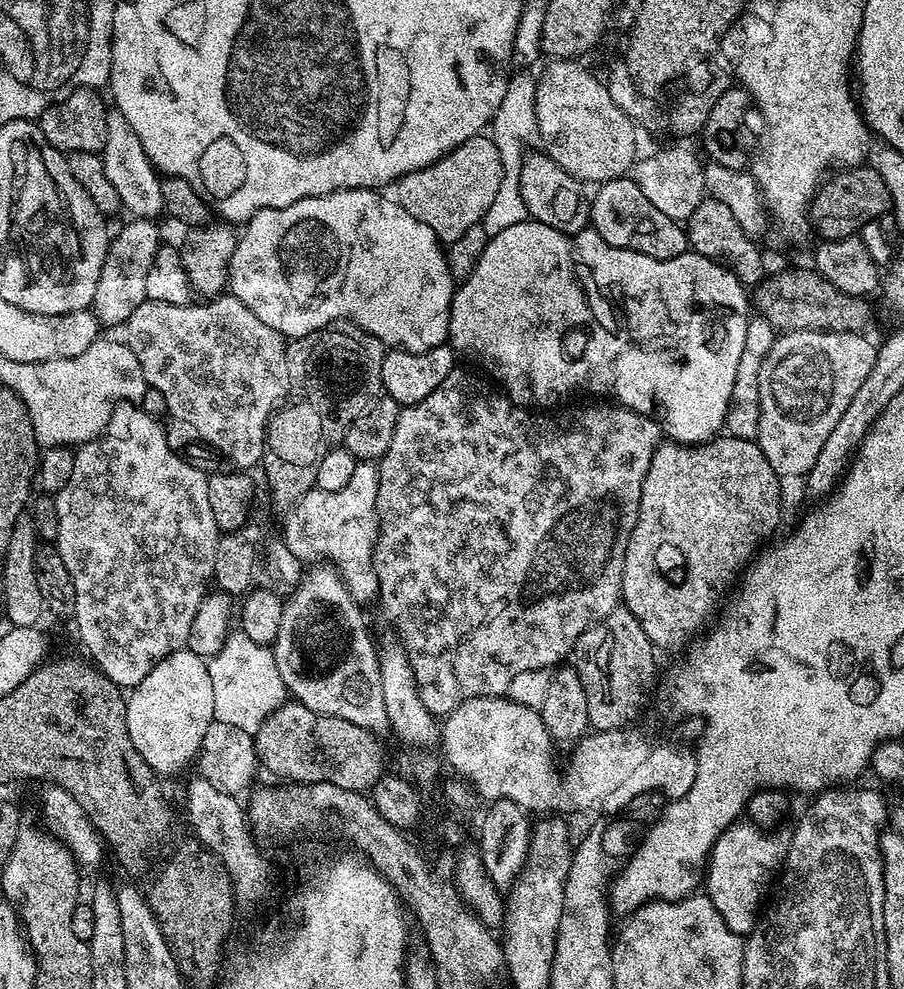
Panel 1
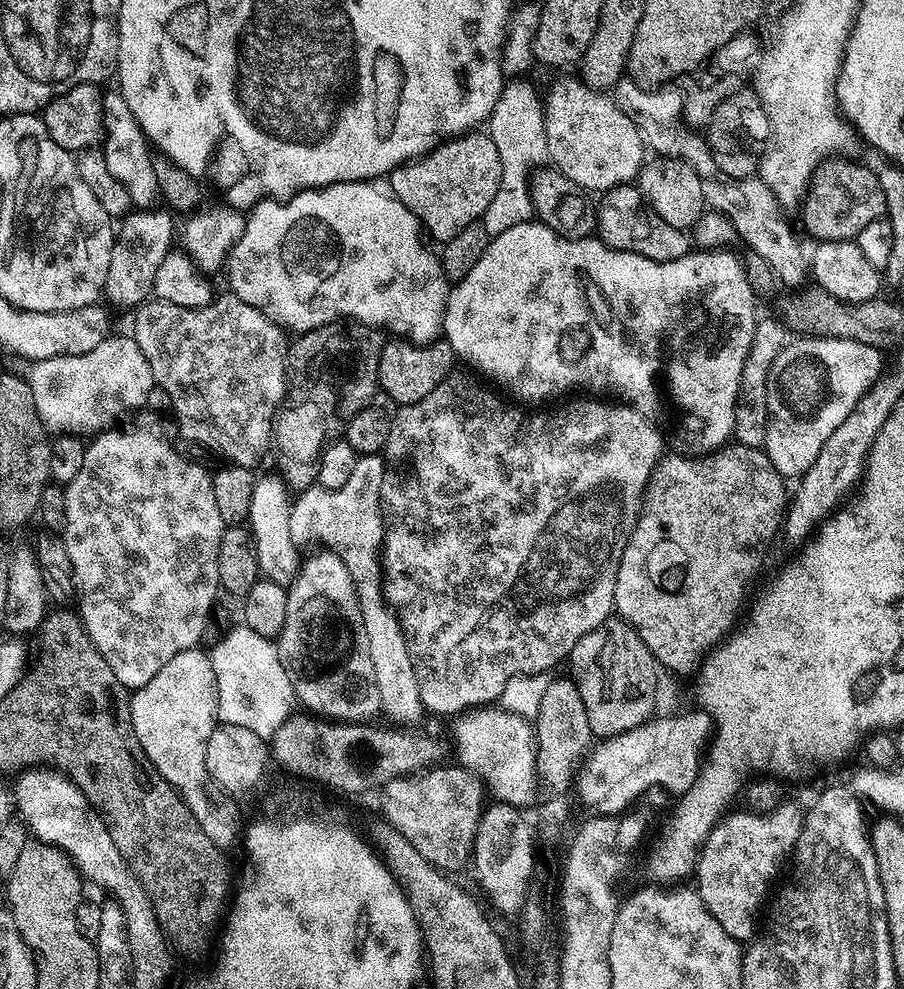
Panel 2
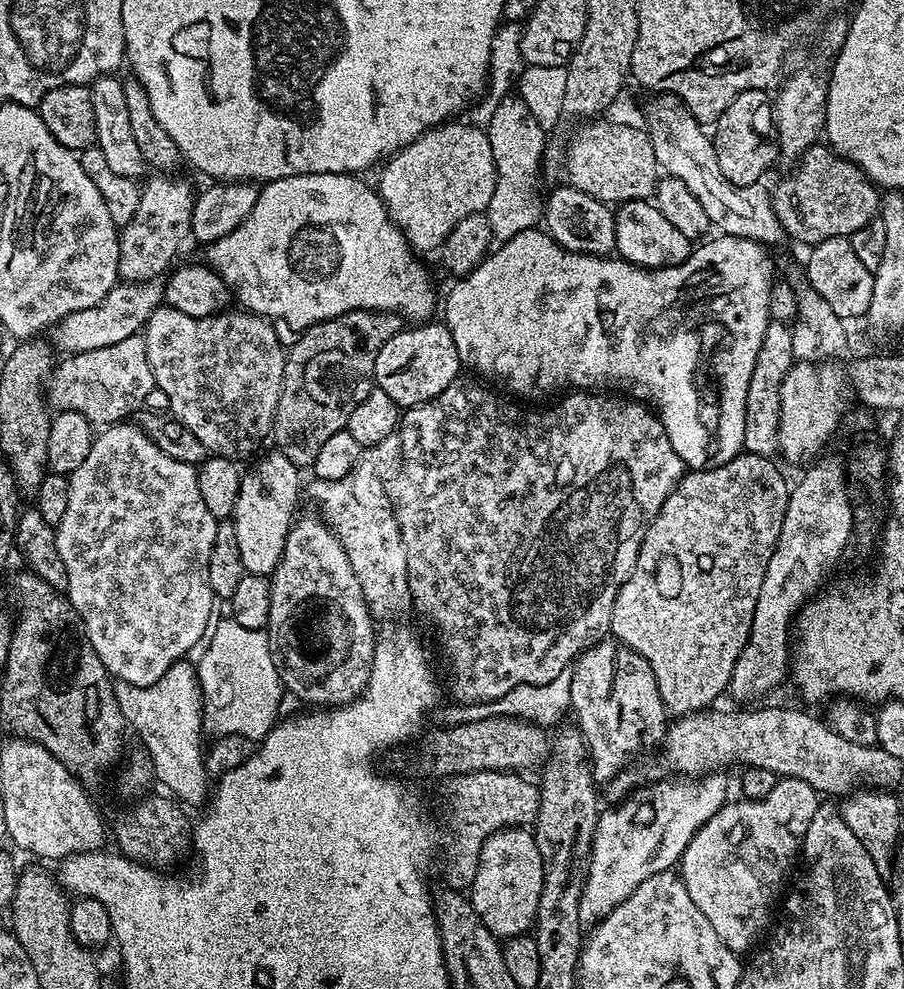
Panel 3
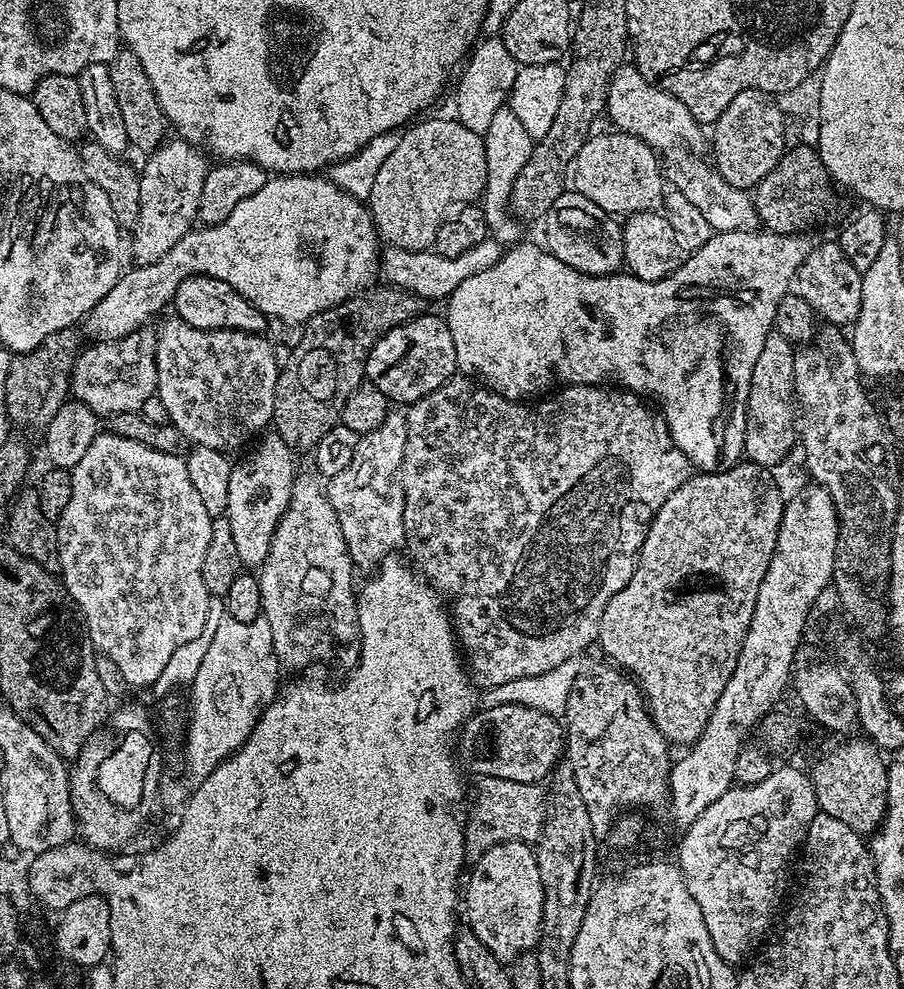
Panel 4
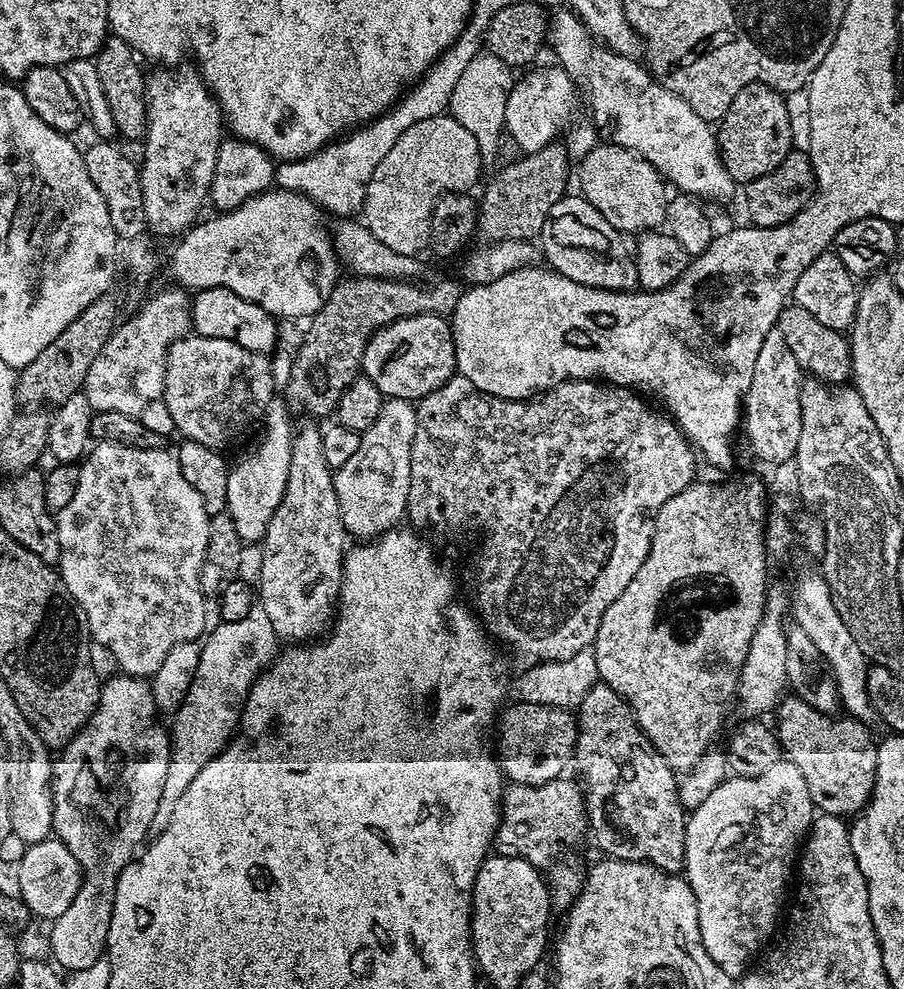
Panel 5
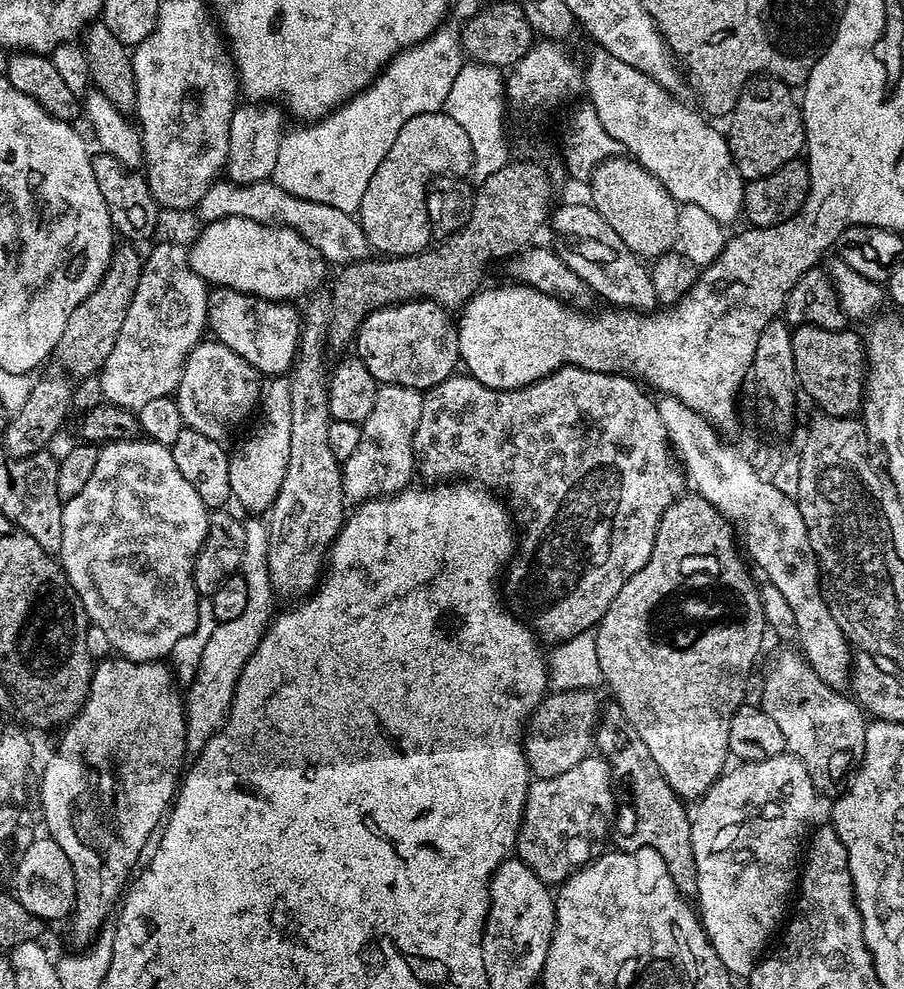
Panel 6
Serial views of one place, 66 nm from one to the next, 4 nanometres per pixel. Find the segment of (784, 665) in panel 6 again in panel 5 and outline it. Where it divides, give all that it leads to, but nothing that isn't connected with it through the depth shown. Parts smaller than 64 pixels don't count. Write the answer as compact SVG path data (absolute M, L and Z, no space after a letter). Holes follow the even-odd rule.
M795 694L780 700L774 716L777 716L774 731L783 755L806 778L806 790L810 790L813 805L821 813L841 818L863 812L876 786L878 766L878 744L868 733L869 725L848 714L820 713Z

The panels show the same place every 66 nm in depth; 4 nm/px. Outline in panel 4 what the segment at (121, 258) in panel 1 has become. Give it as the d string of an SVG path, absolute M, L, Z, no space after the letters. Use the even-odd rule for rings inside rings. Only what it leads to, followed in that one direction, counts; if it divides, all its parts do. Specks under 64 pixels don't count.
M183 138L175 139L162 143L145 159L148 161L144 168L139 169L142 206L138 209L136 227L130 232L132 256L136 259L133 261L137 265L158 262L158 258L163 258L186 233L192 231L200 215L202 186L208 177L210 160L197 145Z

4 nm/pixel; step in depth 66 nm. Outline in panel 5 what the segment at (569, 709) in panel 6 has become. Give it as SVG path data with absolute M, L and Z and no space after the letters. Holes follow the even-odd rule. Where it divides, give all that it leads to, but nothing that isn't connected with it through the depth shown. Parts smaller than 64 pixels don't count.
M515 703L499 713L494 728L494 748L505 777L513 784L545 784L561 779L576 755L577 717L557 705Z

